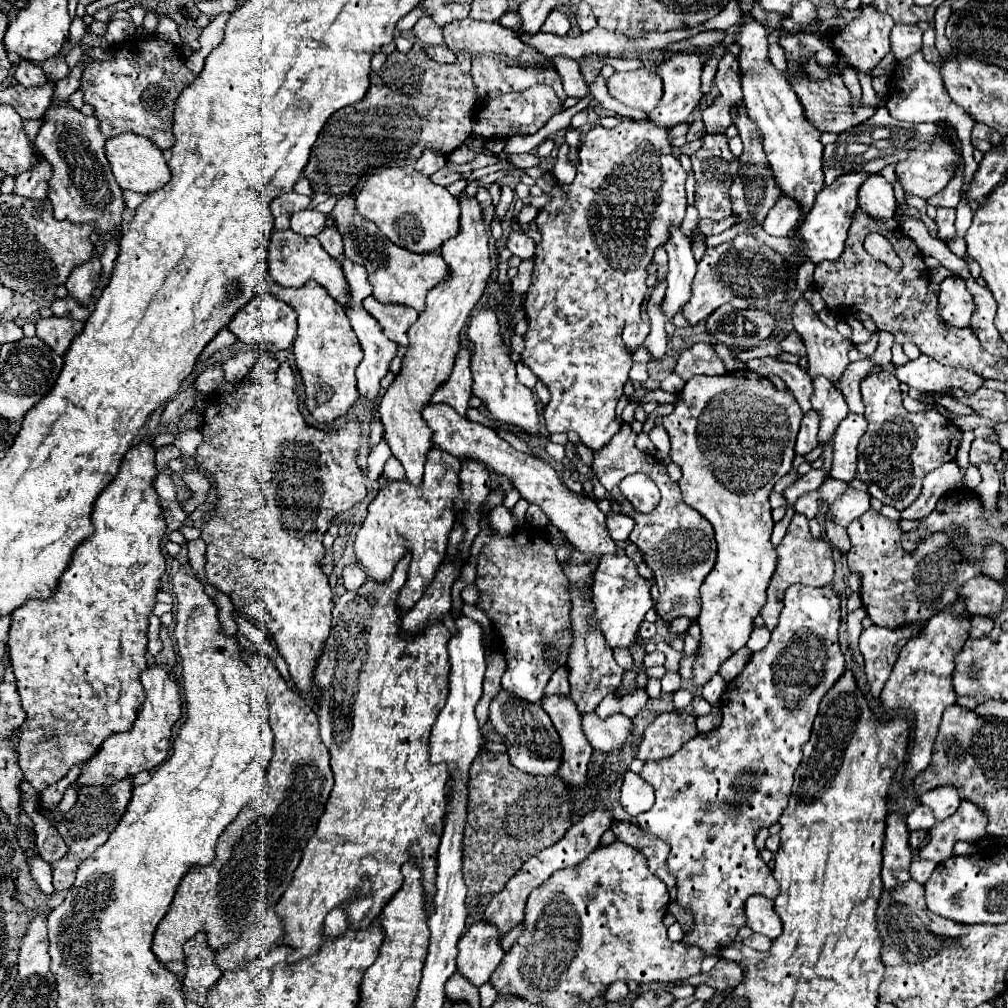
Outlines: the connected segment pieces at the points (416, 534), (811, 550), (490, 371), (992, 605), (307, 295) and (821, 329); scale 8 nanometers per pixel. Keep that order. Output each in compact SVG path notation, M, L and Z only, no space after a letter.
M433 447L427 453L425 475L421 485L415 487L409 479L385 481L385 485L371 499L367 507L367 517L355 537L355 555L357 561L365 567L369 579L389 579L397 561L405 555L405 551L411 551L413 559L405 585L413 593L401 593L399 597L401 609L405 611L429 587L429 581L433 581L437 565L441 565L441 557L445 557L445 545L455 521L453 499L461 493L459 471L461 461L457 457Z
M795 513L787 529L787 535L777 545L777 567L771 577L771 583L767 587L767 603L761 607L761 617L769 631L775 629L779 613L783 609L783 593L787 587L801 583L811 587L823 587L829 585L833 579L833 559L831 559L831 545L823 539L813 539L809 530L808 519L801 513Z
M479 309L467 329L467 339L471 341L473 349L473 395L479 397L489 411L491 419L499 423L507 423L513 427L519 427L531 435L539 435L539 413L537 403L533 397L533 391L519 383L515 373L515 363L509 359L507 345L503 343L499 335L499 323L491 309Z
M975 577L961 587L961 597L967 595L965 607L971 615L985 615L993 617L1001 611L1005 603L1005 587L997 585L997 581L989 581L987 577Z
M267 279L267 285L277 299L289 303L297 313L299 329L293 343L293 355L305 383L305 405L317 421L331 423L335 417L345 415L359 397L355 369L363 359L363 351L353 333L345 307L329 297L329 293L325 293L327 289L317 281L307 281L305 285L293 289L279 285L273 279Z
M801 297L793 303L793 325L795 325L795 331L801 335L805 347L807 347L807 359L809 359L809 375L815 377L815 375L825 375L829 379L833 379L833 383L837 383L839 375L845 371L845 367L849 365L849 359L847 359L847 351L851 349L851 339L845 339L843 335L839 335L837 331L825 327L819 319L819 315L813 311L811 303Z

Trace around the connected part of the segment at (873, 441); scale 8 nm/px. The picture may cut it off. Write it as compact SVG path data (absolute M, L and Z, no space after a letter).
M881 371L879 375L869 375L861 381L861 393L865 403L865 417L869 421L867 433L859 441L859 475L857 479L865 481L869 485L869 493L879 499L883 505L893 505L899 511L909 507L921 493L921 483L927 473L937 469L939 465L953 461L957 455L957 447L963 439L961 429L943 417L939 411L929 413L911 413L901 405L901 393L899 393L899 381L889 371Z

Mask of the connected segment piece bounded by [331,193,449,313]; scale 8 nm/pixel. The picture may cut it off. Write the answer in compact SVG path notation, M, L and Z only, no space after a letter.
M341 195L331 211L339 233L343 235L345 251L343 255L357 265L363 265L369 275L369 283L375 287L373 297L381 303L401 303L417 309L419 313L425 309L425 295L431 287L449 277L449 267L445 265L439 253L413 253L395 243L391 243L373 221L361 217L357 213L355 195Z

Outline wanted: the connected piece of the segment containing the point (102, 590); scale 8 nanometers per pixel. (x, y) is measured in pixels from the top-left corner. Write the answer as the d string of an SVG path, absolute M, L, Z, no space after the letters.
M147 435L127 451L115 481L97 497L93 507L95 533L75 547L53 595L49 599L29 599L11 615L7 647L27 715L17 747L19 767L39 793L63 779L75 763L91 759L111 733L131 729L137 707L145 701L139 675L147 667L147 617L161 589L159 579L165 573L161 539L167 533L159 495L153 487L155 477L155 447Z

